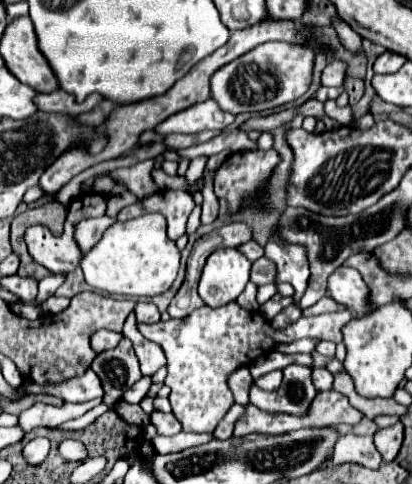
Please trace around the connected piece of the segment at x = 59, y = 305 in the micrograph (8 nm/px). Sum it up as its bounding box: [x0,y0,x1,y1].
[39,297,69,315]

